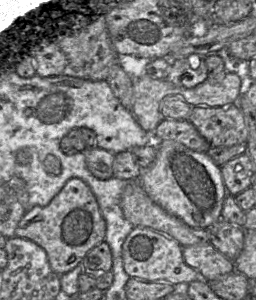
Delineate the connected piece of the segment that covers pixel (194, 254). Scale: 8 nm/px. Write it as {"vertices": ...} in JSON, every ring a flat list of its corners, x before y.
{"vertices":[[210,242,183,247,186,264,207,282,217,280,236,270,235,263,218,251]]}

